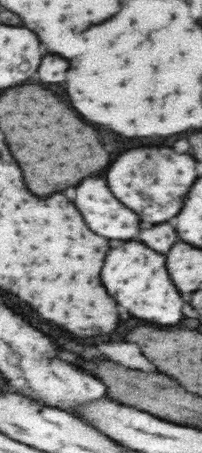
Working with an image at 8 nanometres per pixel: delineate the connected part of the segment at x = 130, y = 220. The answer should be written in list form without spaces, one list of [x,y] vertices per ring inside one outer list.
[[[83,179],[75,187],[75,201],[81,207],[81,215],[85,215],[85,223],[97,231],[97,235],[105,235],[107,239],[129,241],[135,239],[137,215],[121,205],[99,179]]]

